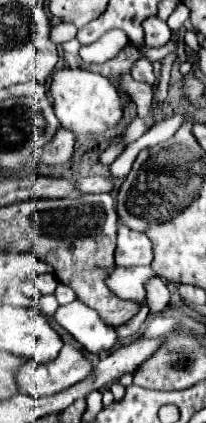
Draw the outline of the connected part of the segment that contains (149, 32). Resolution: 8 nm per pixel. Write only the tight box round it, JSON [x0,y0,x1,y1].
[143,16,171,48]

